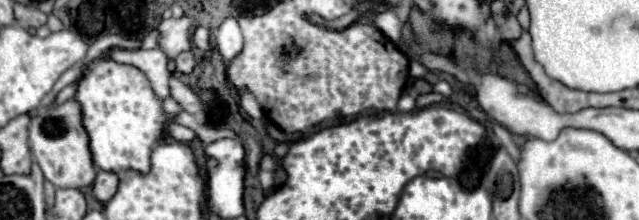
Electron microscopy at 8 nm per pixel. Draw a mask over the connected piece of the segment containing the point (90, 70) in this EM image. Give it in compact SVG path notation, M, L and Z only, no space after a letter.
M96 59L84 67L82 77L74 97L82 105L94 165L114 173L124 169L148 169L148 153L152 153L152 145L156 145L166 131L166 113L146 75L132 65Z

